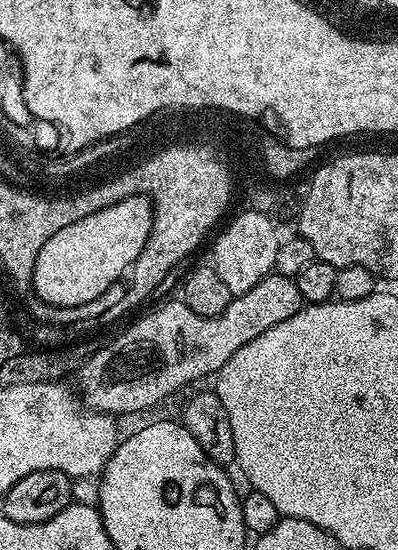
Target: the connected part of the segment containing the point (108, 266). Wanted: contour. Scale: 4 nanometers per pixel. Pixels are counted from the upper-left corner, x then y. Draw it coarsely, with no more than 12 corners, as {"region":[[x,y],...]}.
{"region":[[148,205],[64,227],[36,264],[40,301],[100,301],[136,262]]}

